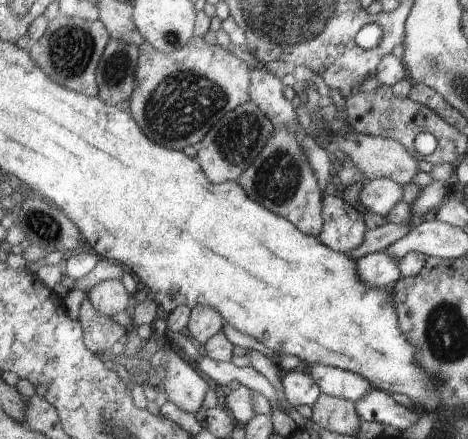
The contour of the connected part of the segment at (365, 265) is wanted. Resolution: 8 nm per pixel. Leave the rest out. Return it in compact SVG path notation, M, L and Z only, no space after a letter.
M386 251L372 253L358 261L358 272L362 280L381 289L387 289L401 277L398 260Z

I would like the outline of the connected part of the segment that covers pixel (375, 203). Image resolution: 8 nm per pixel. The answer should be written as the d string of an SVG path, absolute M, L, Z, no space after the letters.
M380 177L365 180L360 202L364 209L378 215L385 215L395 209L405 197L405 188L391 178Z

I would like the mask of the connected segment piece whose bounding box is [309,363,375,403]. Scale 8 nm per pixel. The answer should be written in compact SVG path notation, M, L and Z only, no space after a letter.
M313 364L309 373L318 382L322 393L357 403L375 389L369 380L359 374L329 365Z

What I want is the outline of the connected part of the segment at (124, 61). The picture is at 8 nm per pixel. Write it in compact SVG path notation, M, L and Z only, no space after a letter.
M111 39L98 67L100 96L111 105L130 101L136 88L136 71L141 56L139 45Z

